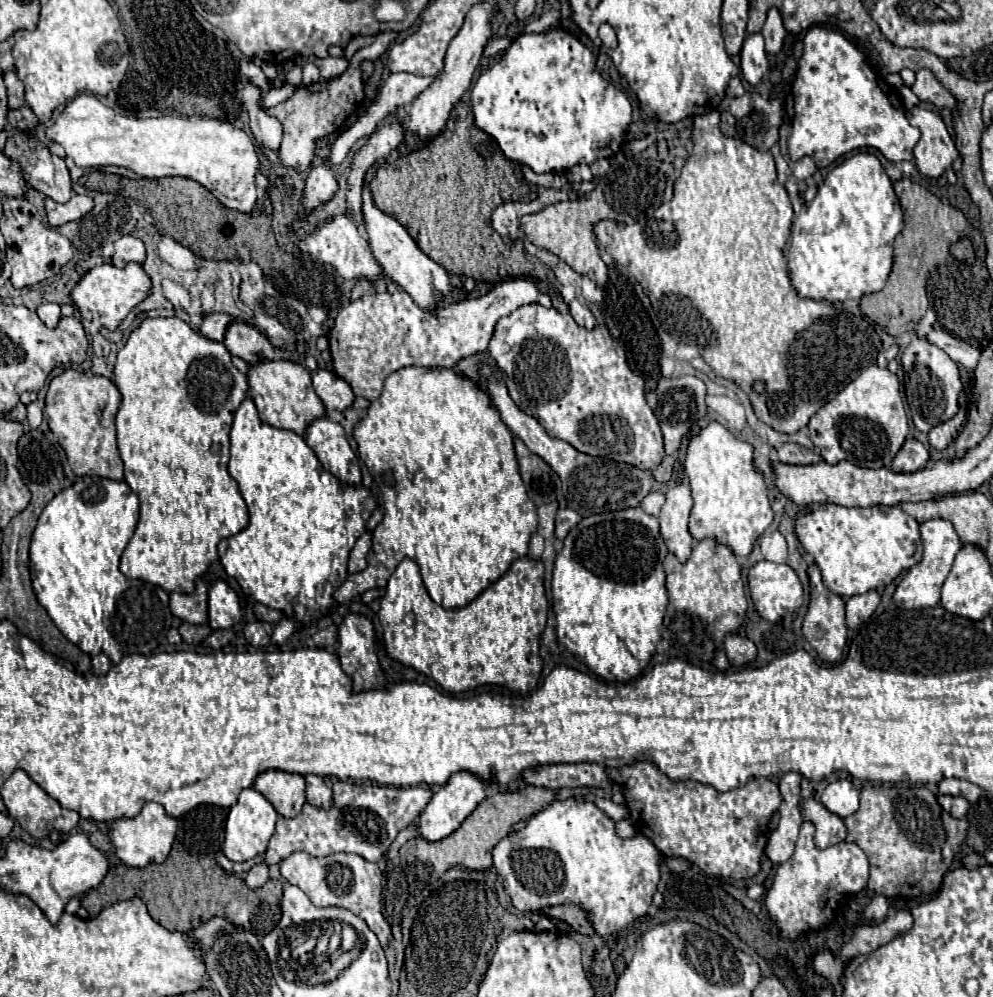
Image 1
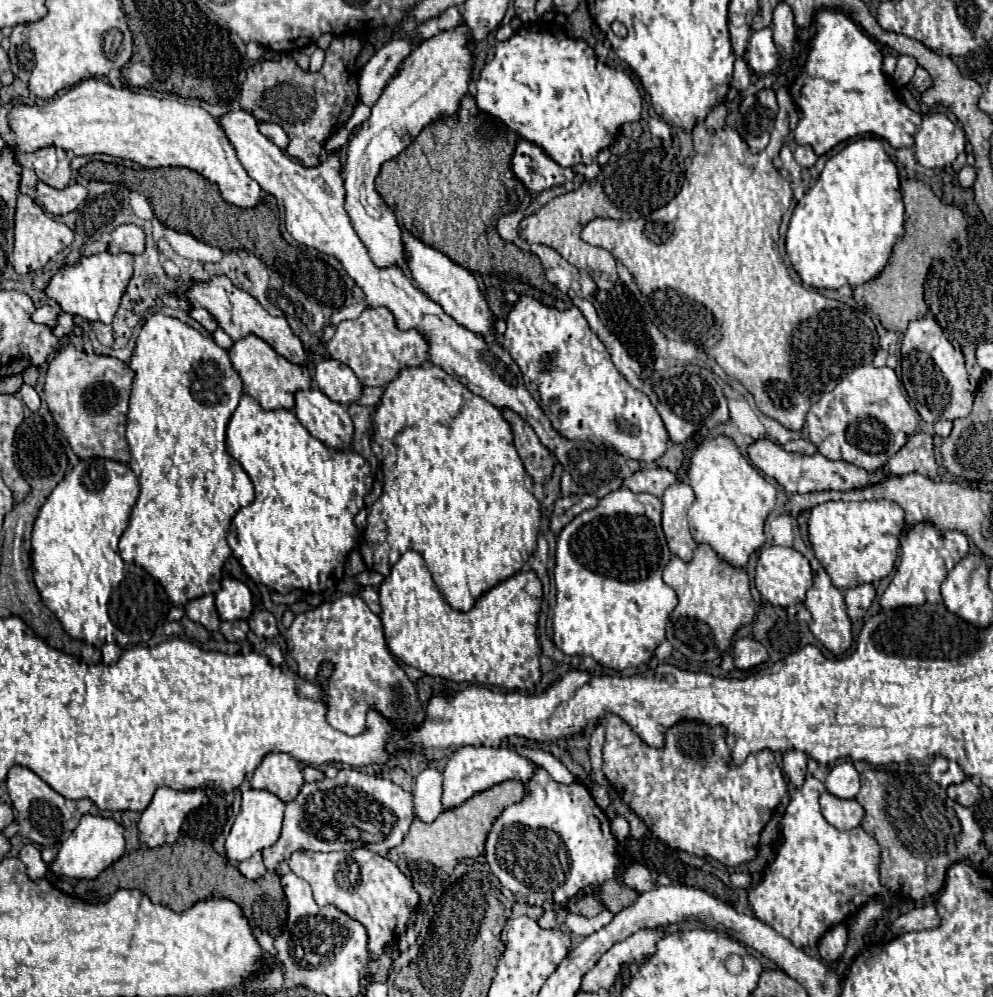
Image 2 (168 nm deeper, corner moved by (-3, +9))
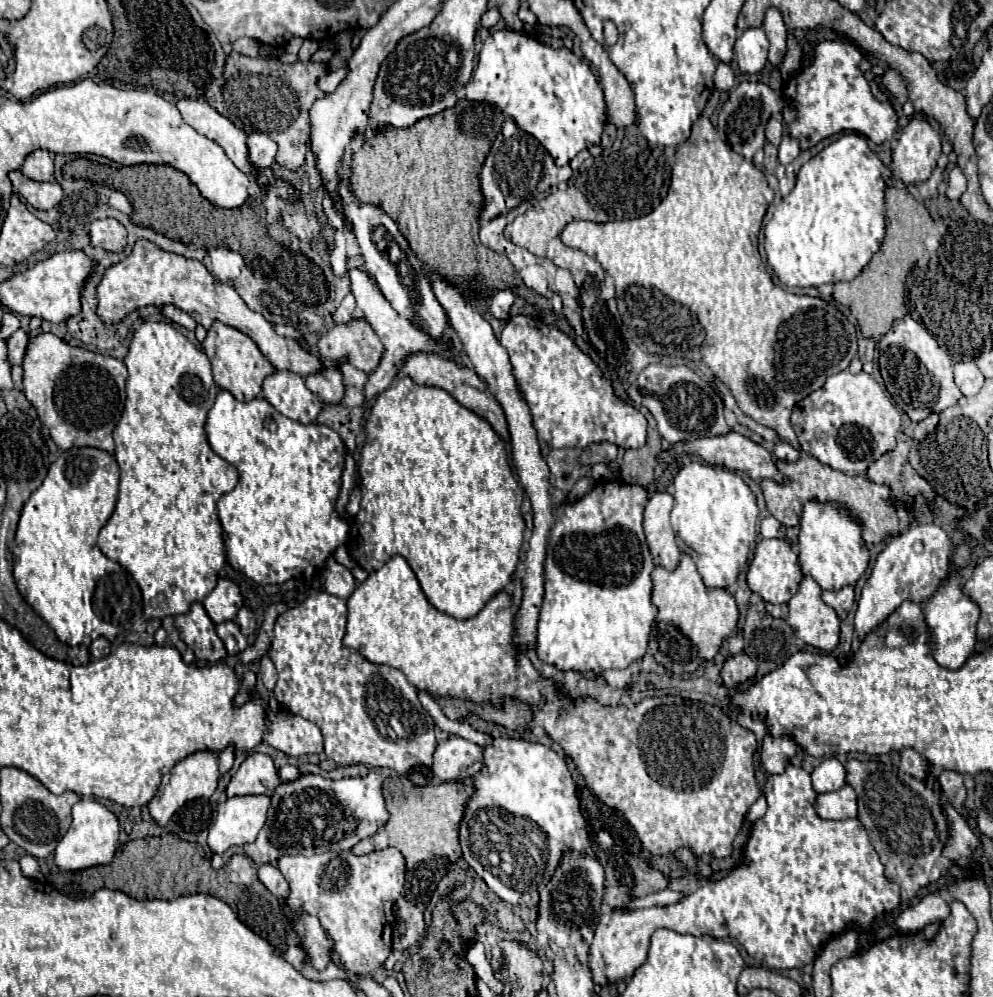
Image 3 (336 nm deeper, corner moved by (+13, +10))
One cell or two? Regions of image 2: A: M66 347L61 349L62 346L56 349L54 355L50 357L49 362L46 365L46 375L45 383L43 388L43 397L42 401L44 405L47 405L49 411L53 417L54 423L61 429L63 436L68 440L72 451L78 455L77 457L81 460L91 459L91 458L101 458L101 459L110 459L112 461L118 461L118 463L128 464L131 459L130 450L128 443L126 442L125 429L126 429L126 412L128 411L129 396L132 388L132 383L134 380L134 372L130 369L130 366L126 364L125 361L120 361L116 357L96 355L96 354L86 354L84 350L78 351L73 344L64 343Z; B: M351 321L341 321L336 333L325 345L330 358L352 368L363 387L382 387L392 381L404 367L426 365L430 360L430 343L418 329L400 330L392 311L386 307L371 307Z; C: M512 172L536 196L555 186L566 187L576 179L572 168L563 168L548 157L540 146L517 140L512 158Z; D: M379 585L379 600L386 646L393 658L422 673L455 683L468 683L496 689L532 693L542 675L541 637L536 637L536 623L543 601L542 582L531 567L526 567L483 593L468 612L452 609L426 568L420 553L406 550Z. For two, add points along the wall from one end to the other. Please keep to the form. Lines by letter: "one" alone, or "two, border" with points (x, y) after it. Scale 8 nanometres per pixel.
A: one
B: one
C: one
D: one

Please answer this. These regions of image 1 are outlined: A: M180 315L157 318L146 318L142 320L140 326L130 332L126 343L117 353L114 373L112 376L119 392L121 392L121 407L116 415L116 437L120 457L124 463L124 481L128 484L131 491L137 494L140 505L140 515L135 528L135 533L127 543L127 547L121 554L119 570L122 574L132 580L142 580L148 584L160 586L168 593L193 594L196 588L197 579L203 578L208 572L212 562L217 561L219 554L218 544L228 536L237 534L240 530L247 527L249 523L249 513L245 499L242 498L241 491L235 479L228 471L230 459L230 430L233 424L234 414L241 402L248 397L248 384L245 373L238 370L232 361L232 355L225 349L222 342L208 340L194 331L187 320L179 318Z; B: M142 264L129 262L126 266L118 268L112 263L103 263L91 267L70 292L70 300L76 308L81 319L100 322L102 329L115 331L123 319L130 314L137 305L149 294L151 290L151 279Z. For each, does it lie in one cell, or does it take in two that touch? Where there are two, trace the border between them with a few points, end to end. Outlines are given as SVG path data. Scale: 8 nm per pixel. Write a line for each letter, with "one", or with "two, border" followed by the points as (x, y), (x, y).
A: one
B: one

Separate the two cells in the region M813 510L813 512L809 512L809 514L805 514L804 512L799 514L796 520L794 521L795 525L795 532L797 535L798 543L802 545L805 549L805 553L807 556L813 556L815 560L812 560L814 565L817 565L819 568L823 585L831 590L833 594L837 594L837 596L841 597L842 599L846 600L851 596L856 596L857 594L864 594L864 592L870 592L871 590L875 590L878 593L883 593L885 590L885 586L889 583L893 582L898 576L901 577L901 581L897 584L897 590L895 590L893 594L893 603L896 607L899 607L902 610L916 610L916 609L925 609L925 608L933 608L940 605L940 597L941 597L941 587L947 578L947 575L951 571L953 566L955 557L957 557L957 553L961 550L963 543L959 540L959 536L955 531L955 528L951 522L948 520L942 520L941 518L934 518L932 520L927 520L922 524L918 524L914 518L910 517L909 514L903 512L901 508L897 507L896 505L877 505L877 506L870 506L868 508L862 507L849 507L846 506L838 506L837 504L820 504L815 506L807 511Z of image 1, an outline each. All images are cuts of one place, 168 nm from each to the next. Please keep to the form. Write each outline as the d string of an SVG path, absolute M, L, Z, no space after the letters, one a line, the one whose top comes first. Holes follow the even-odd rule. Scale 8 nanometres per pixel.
M826 503L810 510L794 521L798 543L815 558L812 563L819 568L823 585L844 600L871 590L883 593L885 586L921 561L919 524L896 505L847 508Z
M941 518L920 524L919 535L922 545L921 561L902 573L901 581L897 584L897 590L892 598L894 605L902 610L933 608L940 605L941 587L951 571L957 553L963 546L953 524Z

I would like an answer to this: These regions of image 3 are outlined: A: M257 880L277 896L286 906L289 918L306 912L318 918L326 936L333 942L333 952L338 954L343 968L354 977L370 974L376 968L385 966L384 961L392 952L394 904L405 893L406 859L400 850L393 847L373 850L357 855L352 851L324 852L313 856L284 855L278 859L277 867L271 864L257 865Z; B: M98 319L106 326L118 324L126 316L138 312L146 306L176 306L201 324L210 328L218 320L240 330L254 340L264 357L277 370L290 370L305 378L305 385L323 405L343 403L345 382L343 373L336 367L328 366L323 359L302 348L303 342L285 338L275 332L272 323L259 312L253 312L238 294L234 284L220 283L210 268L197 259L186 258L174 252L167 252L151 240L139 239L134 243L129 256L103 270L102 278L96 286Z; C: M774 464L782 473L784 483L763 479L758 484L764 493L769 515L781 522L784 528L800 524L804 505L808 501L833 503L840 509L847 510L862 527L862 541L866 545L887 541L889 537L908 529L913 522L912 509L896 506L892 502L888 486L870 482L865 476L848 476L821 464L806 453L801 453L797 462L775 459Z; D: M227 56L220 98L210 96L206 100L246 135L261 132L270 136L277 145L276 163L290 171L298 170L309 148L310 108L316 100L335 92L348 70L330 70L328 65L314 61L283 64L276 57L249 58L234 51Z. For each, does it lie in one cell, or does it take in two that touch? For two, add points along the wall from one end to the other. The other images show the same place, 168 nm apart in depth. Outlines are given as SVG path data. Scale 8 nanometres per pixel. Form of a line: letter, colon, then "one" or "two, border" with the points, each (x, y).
A: two, border (277, 867), (289, 887), (284, 901)
B: two, border (326, 364), (322, 369), (308, 375), (305, 379)
C: one
D: two, border (329, 69), (316, 81), (316, 84), (327, 94)

